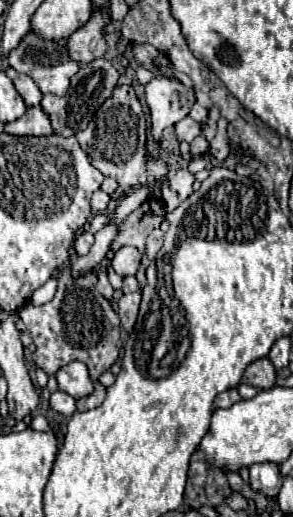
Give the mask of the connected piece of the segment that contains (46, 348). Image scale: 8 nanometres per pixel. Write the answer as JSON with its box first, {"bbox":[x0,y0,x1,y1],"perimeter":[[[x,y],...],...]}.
{"bbox":[18,261,122,411],"perimeter":[[[102,261],[94,273],[88,273],[80,279],[72,279],[70,271],[62,269],[58,275],[58,291],[50,303],[44,303],[40,307],[24,305],[18,311],[36,345],[36,351],[32,353],[36,367],[44,369],[48,375],[54,375],[70,361],[82,361],[88,367],[96,391],[90,397],[78,401],[78,411],[88,411],[102,405],[102,401],[106,399],[106,387],[98,381],[98,377],[116,363],[122,349],[118,315],[112,309],[110,301],[96,291],[96,275],[104,269],[106,261]]]}

